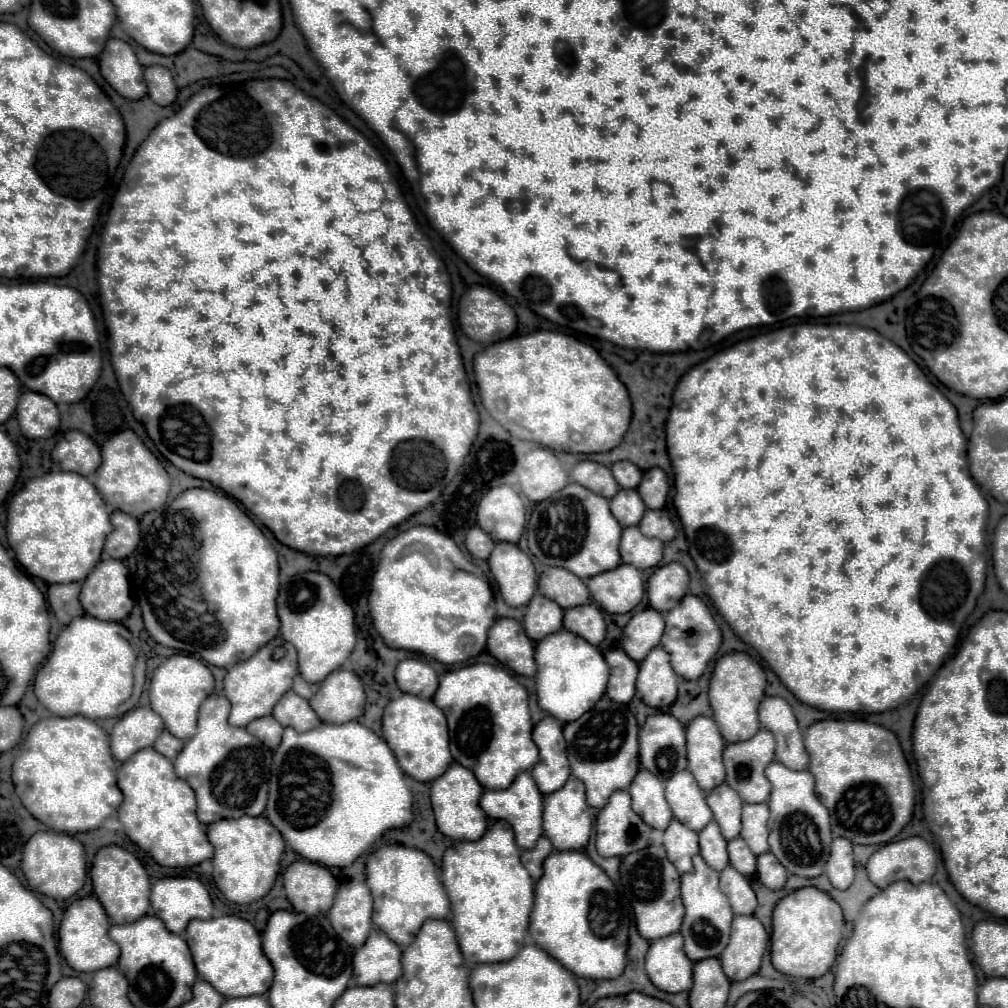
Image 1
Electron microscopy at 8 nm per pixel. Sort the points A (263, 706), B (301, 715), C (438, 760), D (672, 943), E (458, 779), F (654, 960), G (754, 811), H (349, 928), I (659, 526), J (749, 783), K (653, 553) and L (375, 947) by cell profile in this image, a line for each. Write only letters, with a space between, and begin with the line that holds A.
A
B
C
D F
E
G
H
I
J
K
L

